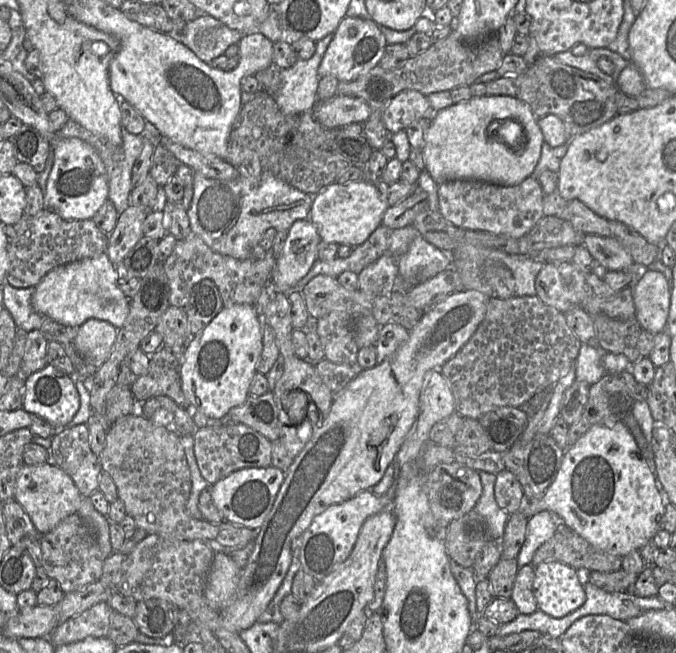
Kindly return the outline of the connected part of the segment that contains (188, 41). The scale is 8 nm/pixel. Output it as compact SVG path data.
M202 15L186 23L178 39L202 61L211 63L214 58L223 55L230 45L238 44L244 36L220 20Z

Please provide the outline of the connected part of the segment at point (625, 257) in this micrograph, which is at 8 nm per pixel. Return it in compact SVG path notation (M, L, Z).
M585 234L582 245L594 260L608 271L627 271L632 275L631 287L648 270L648 267L636 264L629 252L614 237Z

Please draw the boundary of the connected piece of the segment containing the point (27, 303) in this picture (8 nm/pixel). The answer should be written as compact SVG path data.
M4 283L1 289L3 307L10 312L16 326L26 332L39 330L45 316L38 313L32 306L35 287L16 288L9 283Z

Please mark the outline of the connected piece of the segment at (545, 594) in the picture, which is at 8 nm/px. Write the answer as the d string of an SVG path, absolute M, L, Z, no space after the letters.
M558 561L535 566L533 592L538 609L554 618L572 613L586 601L578 570Z

